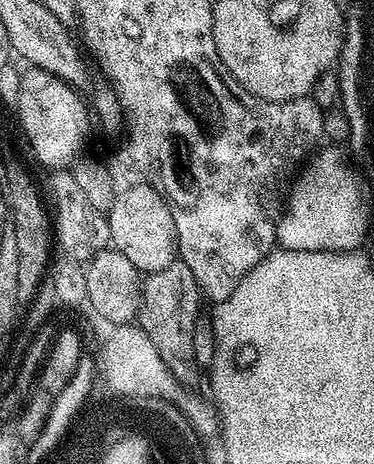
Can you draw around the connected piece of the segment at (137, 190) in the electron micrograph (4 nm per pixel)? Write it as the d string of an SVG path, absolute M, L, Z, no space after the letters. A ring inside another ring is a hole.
M128 186L119 191L114 204L106 212L111 245L141 275L147 276L154 272L162 272L172 262L177 261L178 251L176 248L176 229L174 228L174 216L168 207L168 201L152 186Z

